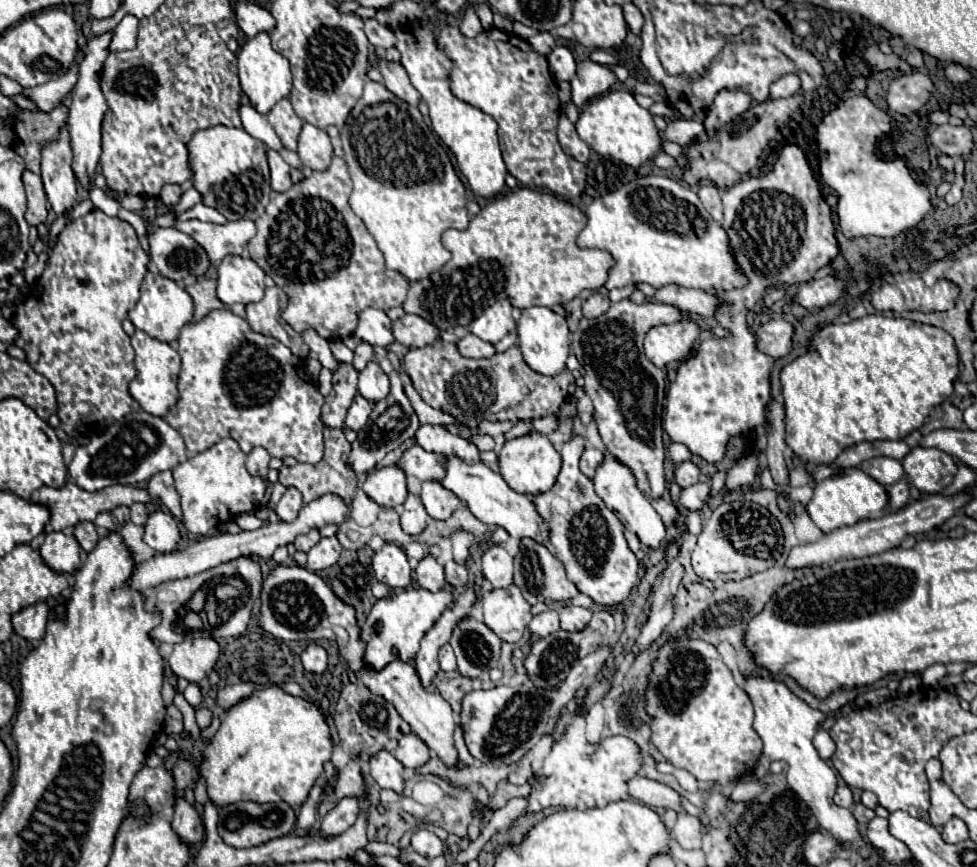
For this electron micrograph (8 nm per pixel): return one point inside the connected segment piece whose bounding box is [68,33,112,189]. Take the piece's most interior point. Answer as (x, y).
(88, 106)

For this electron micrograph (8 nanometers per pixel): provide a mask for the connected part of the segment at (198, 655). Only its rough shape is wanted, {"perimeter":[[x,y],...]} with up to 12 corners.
{"perimeter":[[200,637],[174,645],[168,663],[192,683],[212,673],[218,643]]}

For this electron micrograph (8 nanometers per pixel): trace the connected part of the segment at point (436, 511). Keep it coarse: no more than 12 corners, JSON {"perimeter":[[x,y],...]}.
{"perimeter":[[426,481],[420,499],[432,519],[448,519],[458,499],[438,481]]}

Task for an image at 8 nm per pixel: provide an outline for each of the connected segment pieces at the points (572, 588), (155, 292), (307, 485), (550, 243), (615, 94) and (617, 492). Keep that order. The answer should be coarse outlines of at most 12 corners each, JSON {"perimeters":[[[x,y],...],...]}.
{"perimeters":[[[522,539],[514,583],[530,605],[578,595],[542,543]],[[150,269],[130,321],[172,343],[192,321],[192,297]],[[324,429],[324,459],[282,467],[304,503],[334,493],[352,503],[358,475],[342,429]],[[519,187],[402,307],[444,331],[506,297],[566,305],[608,281],[584,209]],[[628,91],[592,99],[576,123],[596,153],[634,169],[662,139]],[[616,459],[602,461],[598,497],[642,545],[666,537],[652,503]]]}

